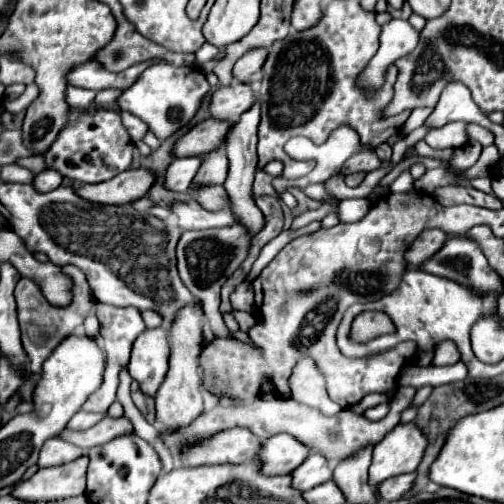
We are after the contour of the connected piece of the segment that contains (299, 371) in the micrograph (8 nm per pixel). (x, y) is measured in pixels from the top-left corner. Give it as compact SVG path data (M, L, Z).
M302 357L296 363L290 375L290 389L292 389L292 399L316 407L324 415L334 415L342 409L328 397L324 375L312 357Z

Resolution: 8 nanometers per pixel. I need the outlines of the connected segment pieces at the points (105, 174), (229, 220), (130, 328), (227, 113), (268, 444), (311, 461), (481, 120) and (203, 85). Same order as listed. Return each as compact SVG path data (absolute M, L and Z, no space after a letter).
M74 107L70 109L66 127L58 133L44 157L48 167L64 177L78 179L82 183L102 183L130 167L132 151L134 143L130 135L126 135L126 127L122 127L118 113L102 109L96 115L84 115L84 109Z
M194 201L192 203L174 203L172 213L178 217L178 225L182 229L212 229L212 227L238 223L238 217L230 209L224 209L220 213L210 213Z
M98 303L96 305L96 315L100 319L100 335L104 339L104 351L108 355L108 361L106 361L106 373L104 373L104 383L102 387L88 397L88 401L84 403L84 411L96 411L96 413L106 413L106 409L116 401L116 391L118 391L118 385L120 385L120 371L128 367L128 361L130 361L130 349L132 349L132 343L136 341L136 337L146 329L144 325L144 319L140 315L140 311L136 307L112 307L112 305L102 305Z
M232 83L228 87L218 87L212 95L210 113L216 119L224 121L238 121L238 117L248 111L256 101L254 89L250 85Z
M278 433L264 441L260 457L262 457L262 471L266 475L286 475L292 473L306 457L310 455L310 447L298 443L292 435Z
M312 453L294 473L292 473L292 485L300 491L308 491L316 485L322 485L332 479L332 467L326 461L324 455Z
M448 83L446 89L440 95L438 105L430 113L430 117L424 121L428 129L444 127L452 121L466 121L466 123L478 123L486 129L492 129L494 123L482 115L478 105L472 101L470 91L462 83Z
M154 63L146 67L140 77L134 81L130 89L126 89L118 105L122 111L130 111L132 115L140 117L150 131L158 139L168 139L176 131L180 131L186 123L190 123L196 115L196 111L202 105L204 95L210 91L210 85L206 81L206 75L198 67L174 67L170 63Z

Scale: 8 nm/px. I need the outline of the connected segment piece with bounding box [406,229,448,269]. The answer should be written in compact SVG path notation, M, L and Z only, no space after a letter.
M424 231L412 245L410 251L406 251L406 259L410 261L412 269L422 267L422 263L426 263L426 259L430 259L430 255L436 255L444 243L448 241L448 235L444 231Z

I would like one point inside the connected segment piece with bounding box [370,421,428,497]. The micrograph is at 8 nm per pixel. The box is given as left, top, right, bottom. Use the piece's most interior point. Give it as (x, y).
(401, 451)

